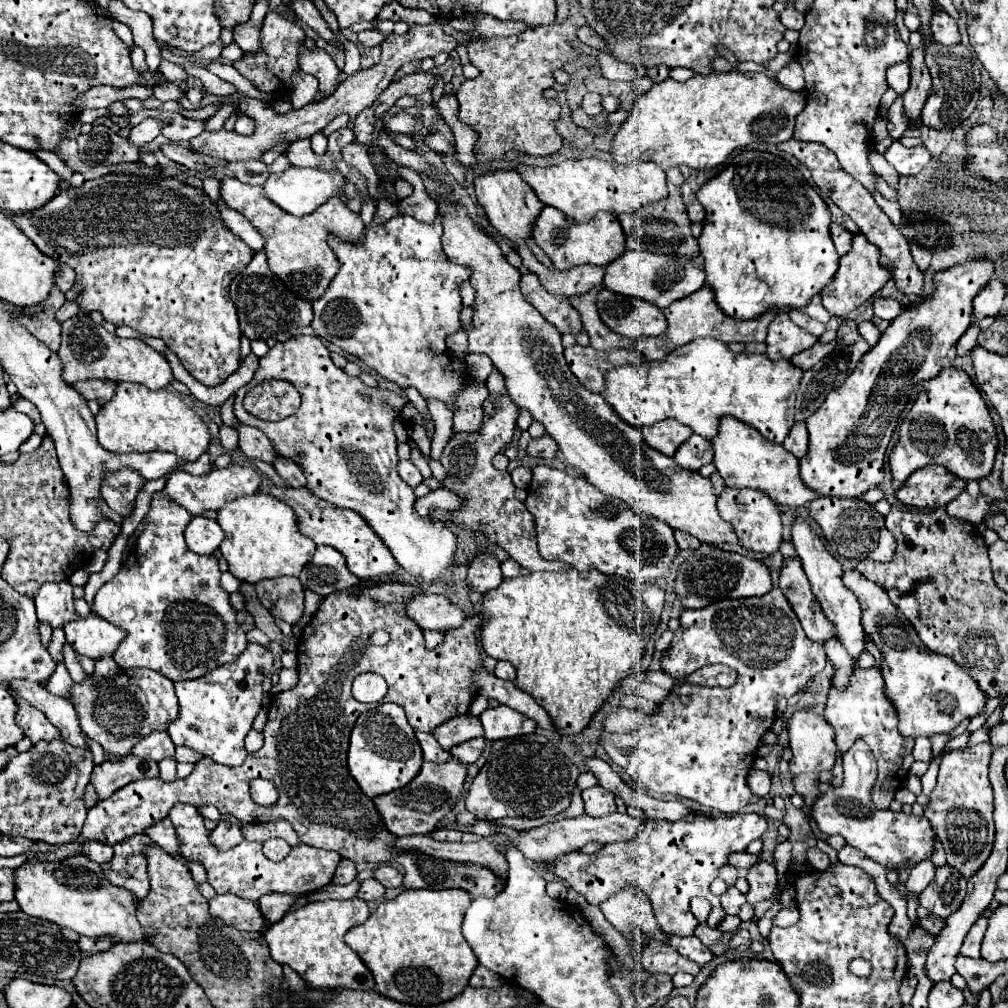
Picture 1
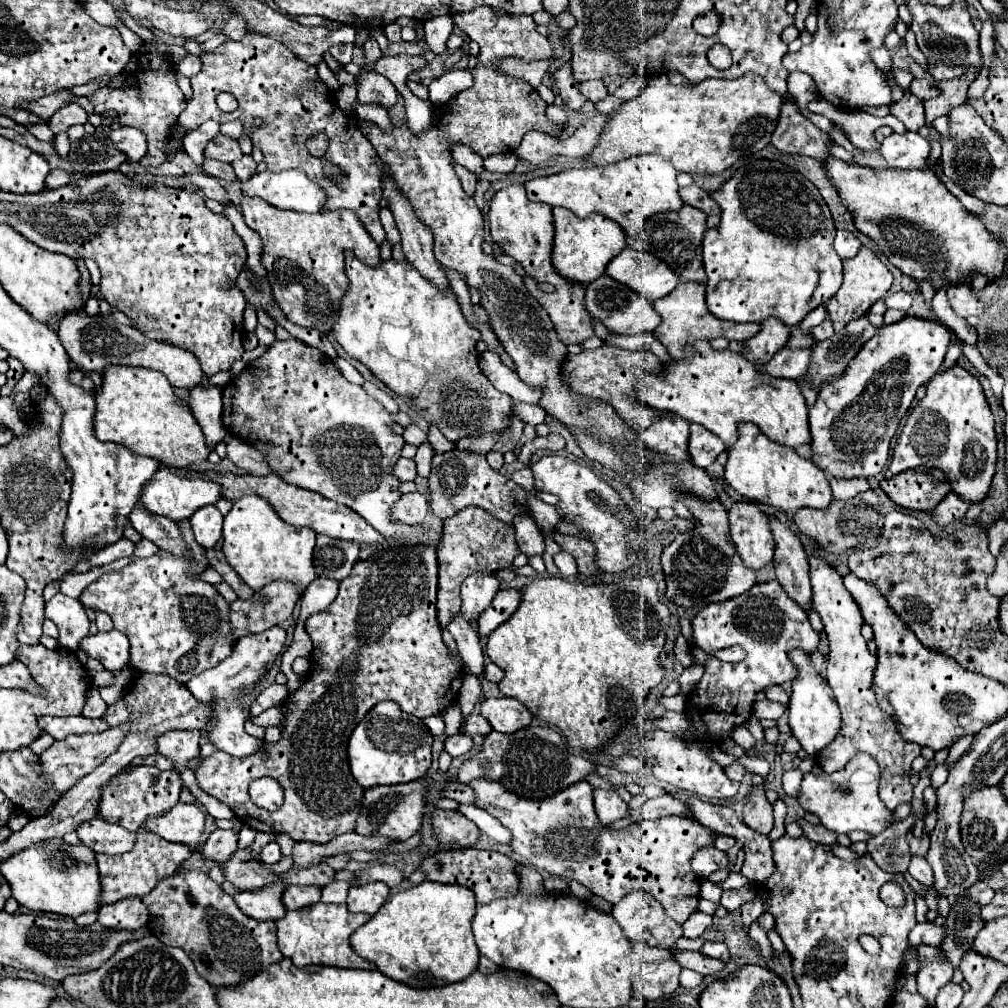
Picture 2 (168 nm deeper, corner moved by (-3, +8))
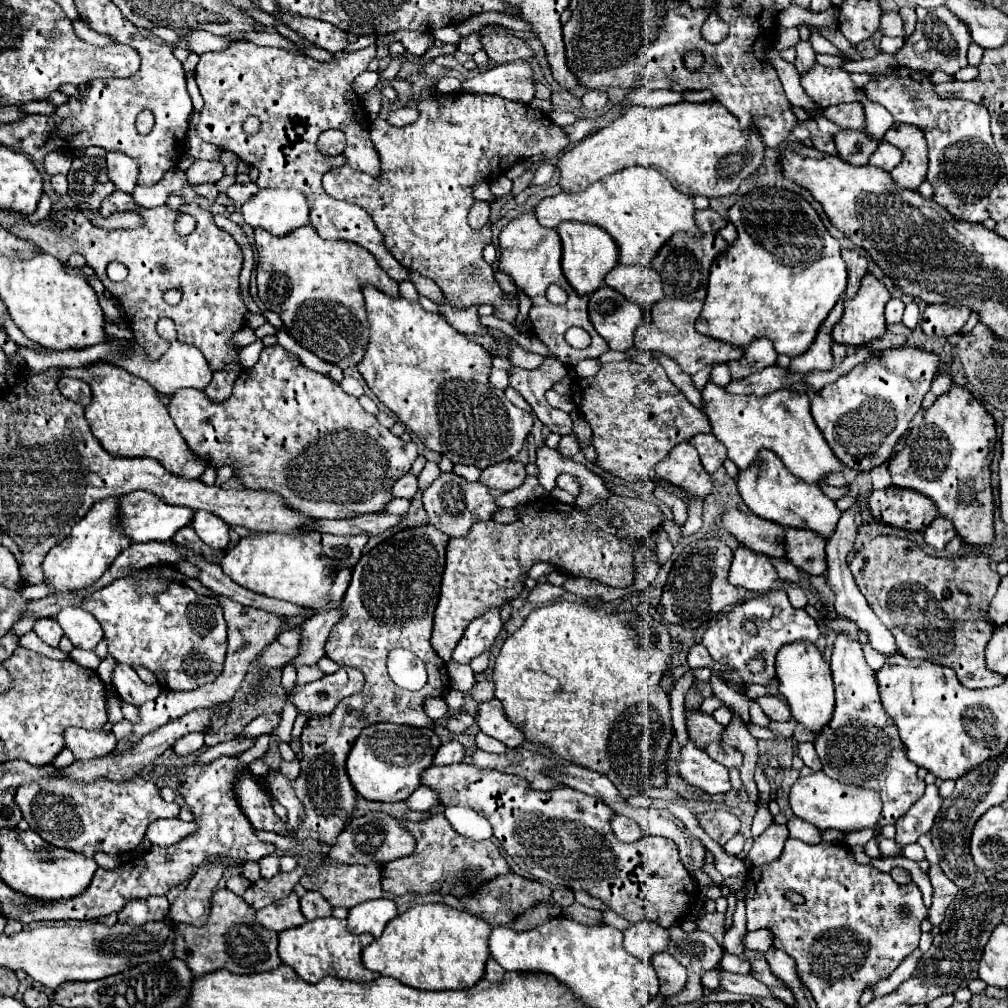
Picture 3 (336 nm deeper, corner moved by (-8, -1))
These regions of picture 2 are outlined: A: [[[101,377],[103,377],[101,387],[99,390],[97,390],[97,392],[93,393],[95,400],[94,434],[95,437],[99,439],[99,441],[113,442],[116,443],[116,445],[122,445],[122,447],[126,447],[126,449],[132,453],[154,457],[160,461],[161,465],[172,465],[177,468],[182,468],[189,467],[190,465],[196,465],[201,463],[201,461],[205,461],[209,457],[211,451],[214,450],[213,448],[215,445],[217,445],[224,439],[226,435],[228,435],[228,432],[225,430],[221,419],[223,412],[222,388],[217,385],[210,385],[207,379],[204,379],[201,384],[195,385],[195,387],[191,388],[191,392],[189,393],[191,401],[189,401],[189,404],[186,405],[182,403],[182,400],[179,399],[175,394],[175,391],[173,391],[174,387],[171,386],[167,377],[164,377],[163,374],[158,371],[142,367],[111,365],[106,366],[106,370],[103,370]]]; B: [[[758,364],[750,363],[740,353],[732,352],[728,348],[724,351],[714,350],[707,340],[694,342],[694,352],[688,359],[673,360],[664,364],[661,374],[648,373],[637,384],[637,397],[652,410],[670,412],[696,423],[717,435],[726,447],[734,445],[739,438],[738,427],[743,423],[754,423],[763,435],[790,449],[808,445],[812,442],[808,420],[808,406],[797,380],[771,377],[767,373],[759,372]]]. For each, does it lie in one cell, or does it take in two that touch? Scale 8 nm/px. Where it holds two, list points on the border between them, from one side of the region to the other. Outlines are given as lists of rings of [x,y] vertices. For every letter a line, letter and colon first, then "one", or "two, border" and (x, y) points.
A: two, border (187, 405), (195, 421), (200, 426), (206, 443), (212, 448)
B: one

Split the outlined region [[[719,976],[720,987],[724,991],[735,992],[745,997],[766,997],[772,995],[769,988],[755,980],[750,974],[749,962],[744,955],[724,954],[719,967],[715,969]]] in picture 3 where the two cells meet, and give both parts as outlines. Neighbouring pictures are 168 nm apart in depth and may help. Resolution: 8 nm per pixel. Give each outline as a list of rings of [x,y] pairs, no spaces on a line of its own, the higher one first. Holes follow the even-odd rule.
[[[725,953],[720,960],[719,967],[736,974],[749,974],[750,972],[749,962],[746,961],[744,955],[736,956],[734,954]]]
[[[721,967],[715,969],[719,976],[720,987],[724,991],[735,992],[745,997],[766,997],[772,995],[769,988],[762,982],[755,980],[750,974],[736,974],[723,970]]]

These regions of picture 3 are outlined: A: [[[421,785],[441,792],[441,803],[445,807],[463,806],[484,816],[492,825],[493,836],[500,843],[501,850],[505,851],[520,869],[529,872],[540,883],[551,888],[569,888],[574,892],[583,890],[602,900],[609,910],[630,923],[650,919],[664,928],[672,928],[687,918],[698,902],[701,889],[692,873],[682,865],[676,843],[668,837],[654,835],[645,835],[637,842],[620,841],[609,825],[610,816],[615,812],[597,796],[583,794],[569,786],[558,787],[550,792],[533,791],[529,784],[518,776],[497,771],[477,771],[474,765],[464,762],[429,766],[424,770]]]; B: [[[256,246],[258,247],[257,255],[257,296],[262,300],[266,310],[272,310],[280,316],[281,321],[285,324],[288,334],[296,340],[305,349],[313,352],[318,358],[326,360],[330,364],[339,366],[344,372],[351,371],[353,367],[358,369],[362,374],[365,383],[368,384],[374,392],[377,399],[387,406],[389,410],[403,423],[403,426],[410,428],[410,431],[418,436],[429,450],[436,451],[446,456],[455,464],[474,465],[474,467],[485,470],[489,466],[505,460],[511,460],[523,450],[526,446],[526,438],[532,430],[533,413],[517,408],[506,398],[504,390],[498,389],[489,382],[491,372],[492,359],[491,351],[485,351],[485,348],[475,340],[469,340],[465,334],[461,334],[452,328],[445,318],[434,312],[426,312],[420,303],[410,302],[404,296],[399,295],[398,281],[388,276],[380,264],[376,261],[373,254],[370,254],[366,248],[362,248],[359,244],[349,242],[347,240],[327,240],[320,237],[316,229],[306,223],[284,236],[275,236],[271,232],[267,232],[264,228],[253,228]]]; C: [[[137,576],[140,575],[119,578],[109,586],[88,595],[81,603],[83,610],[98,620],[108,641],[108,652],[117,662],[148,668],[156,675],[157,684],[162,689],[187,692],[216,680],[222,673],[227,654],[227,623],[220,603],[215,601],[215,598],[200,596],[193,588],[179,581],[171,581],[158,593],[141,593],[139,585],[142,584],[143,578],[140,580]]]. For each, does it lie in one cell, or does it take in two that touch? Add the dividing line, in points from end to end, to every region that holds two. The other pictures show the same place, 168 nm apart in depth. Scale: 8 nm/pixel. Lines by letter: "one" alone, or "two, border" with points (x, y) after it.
A: one
B: two, border (398, 295), (385, 293), (370, 283), (362, 286), (367, 339), (362, 356), (355, 366)
C: one

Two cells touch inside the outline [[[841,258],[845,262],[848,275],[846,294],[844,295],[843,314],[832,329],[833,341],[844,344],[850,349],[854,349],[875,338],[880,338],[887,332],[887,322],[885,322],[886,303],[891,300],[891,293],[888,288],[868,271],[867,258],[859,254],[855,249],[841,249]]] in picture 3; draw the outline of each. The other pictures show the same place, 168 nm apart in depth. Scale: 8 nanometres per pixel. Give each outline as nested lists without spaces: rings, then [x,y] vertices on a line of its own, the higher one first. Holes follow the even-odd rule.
[[[841,249],[841,258],[845,262],[848,275],[848,283],[846,287],[847,297],[854,297],[856,291],[860,289],[861,280],[867,274],[868,262],[863,254],[859,254],[855,249]]]
[[[867,272],[863,276],[860,289],[856,291],[855,296],[844,299],[843,314],[840,321],[832,329],[833,341],[854,349],[883,336],[887,332],[885,307],[886,303],[891,300],[891,293],[888,291],[888,288],[872,272]]]

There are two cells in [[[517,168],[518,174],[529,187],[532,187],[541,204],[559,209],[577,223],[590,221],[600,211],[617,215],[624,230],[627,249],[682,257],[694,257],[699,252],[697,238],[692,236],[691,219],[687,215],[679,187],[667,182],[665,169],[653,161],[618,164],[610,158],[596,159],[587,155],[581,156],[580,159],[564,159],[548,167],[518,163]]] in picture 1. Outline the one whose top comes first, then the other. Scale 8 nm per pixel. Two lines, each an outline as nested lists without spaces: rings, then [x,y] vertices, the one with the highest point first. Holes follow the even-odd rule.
[[[587,155],[580,159],[564,159],[548,167],[518,163],[517,168],[541,204],[559,209],[577,223],[590,221],[600,211],[615,215],[633,213],[668,196],[665,169],[653,161],[618,164],[610,158],[596,159]]]
[[[667,182],[668,196],[649,203],[633,213],[619,214],[617,219],[624,230],[627,249],[651,253],[694,257],[698,252],[697,238],[691,233],[691,219],[687,215],[679,187]]]

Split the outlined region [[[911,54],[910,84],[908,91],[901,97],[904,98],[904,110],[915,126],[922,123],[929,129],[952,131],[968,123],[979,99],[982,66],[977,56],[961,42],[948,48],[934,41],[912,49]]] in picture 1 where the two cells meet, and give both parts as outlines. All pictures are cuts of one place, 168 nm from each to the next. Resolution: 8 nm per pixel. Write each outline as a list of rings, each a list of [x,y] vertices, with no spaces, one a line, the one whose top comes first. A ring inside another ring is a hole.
[[[930,41],[924,51],[925,62],[932,76],[933,93],[922,108],[921,123],[929,129],[952,131],[955,127],[968,123],[970,115],[976,109],[981,84],[981,61],[961,42],[948,48]]]
[[[925,46],[912,49],[909,59],[911,68],[910,84],[908,91],[901,97],[904,98],[904,110],[912,118],[915,126],[921,124],[921,111],[933,93],[932,76],[925,62]]]

